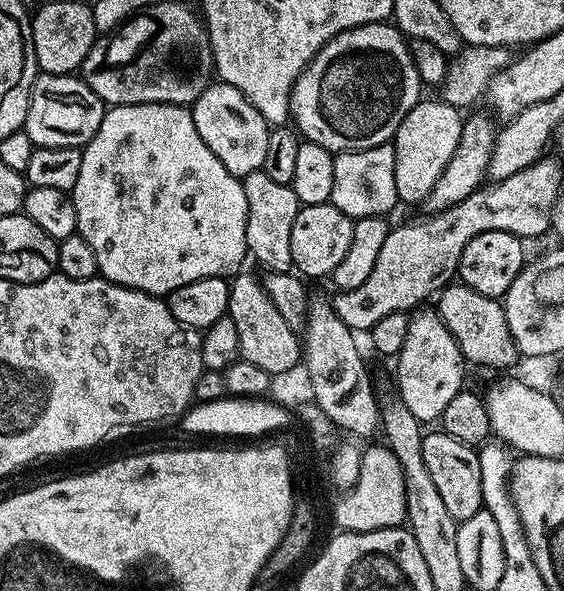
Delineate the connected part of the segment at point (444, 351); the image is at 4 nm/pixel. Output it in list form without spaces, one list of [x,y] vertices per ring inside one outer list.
[[[423,307],[410,314],[409,335],[405,335],[405,347],[401,347],[394,362],[393,376],[399,386],[401,399],[409,406],[412,415],[417,415],[421,423],[438,422],[445,406],[465,388],[463,353],[457,347],[453,335],[445,327],[434,308]]]

